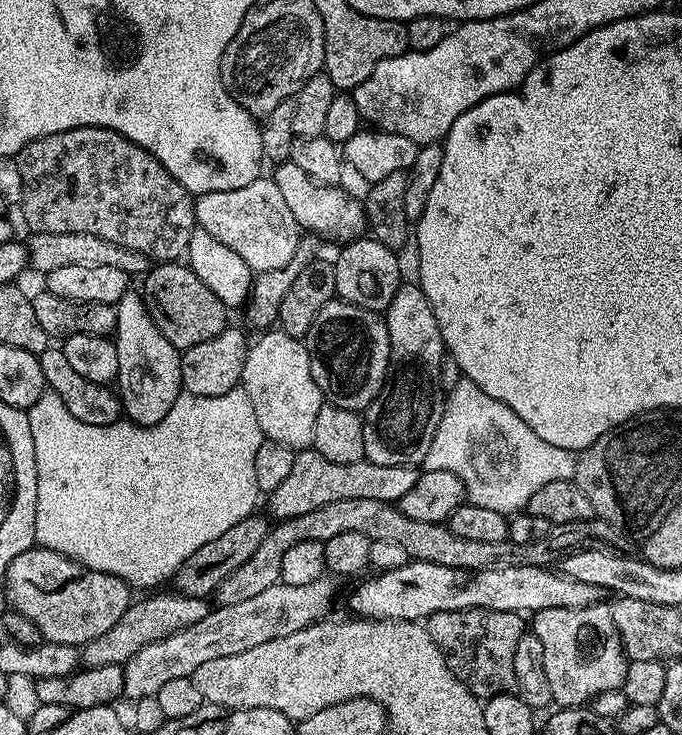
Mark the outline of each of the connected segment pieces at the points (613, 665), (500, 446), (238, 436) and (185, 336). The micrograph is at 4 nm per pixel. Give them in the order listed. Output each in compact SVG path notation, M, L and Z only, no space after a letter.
M601 602L581 608L551 608L535 613L530 620L530 631L542 642L542 666L546 666L546 678L550 682L553 701L562 708L578 708L587 705L592 697L606 694L608 690L623 689L629 659L624 655L618 630L614 626L612 609Z
M463 378L447 393L444 412L423 467L450 470L464 483L471 503L486 506L486 510L519 514L527 509L530 498L541 486L573 479L576 457L577 453L538 438L506 402L490 398L473 380Z
M239 387L231 388L226 394L221 396L189 396L181 394L174 402L174 406L170 406L170 414L166 414L166 418L162 418L162 422L158 422L149 428L143 428L141 424L131 422L117 422L107 424L106 426L90 426L86 422L78 422L78 418L74 418L74 414L70 414L70 410L66 410L66 406L62 406L62 398L58 398L58 394L44 391L38 398L38 402L34 402L34 406L27 408L28 421L30 422L30 438L34 438L34 458L36 459L36 477L38 478L38 502L36 503L36 544L42 548L49 548L58 554L68 556L74 562L78 562L82 566L86 566L90 570L98 570L106 574L114 574L118 578L122 578L127 582L128 587L133 590L156 590L161 587L163 580L171 581L176 575L176 571L182 566L182 562L186 562L186 558L190 558L190 554L194 554L194 550L198 550L201 546L206 546L206 542L214 542L214 538L222 538L222 534L226 534L226 530L230 530L230 526L238 526L238 522L242 522L247 516L253 515L257 511L256 499L261 499L262 494L258 490L258 482L254 482L254 454L258 454L258 446L262 446L264 441L264 432L258 426L258 414L254 414L254 406L246 398L241 398L242 392Z
M157 263L143 280L142 295L146 310L150 310L150 318L154 318L166 342L170 342L175 348L183 350L198 346L198 342L210 342L210 338L222 334L222 330L229 327L229 309L197 274L191 271L187 263Z

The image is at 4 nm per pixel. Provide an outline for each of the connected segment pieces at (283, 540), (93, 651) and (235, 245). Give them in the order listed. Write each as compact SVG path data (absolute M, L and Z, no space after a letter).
M342 498L342 502L326 502L326 506L318 506L318 510L310 510L310 514L298 514L298 518L282 520L271 525L266 538L262 538L262 546L254 550L253 556L234 574L226 574L222 582L218 582L214 593L215 603L219 606L234 606L238 602L246 602L262 590L270 590L270 586L280 583L282 574L282 558L298 542L324 542L335 538L337 534L366 534L366 538L378 542L389 541L406 549L409 561L425 560L438 566L450 566L454 570L477 572L478 570L502 570L510 566L538 566L546 568L555 565L564 556L574 554L587 548L623 549L626 543L624 533L605 520L593 518L577 524L562 524L553 527L542 542L533 542L526 546L518 546L508 539L502 542L474 542L470 538L461 538L454 534L447 523L417 522L414 518L406 518L396 504L374 502L374 498Z
M156 590L151 594L144 594L141 598L133 599L129 604L126 614L106 630L98 638L94 638L82 648L83 667L93 668L94 666L123 666L142 646L150 646L150 642L170 638L170 634L178 634L178 630L186 630L186 626L194 626L194 622L202 622L210 610L209 601L205 598L194 598L183 596L175 590Z
M271 178L250 182L242 190L205 192L195 201L194 215L198 227L230 246L256 274L286 266L302 239L300 225Z

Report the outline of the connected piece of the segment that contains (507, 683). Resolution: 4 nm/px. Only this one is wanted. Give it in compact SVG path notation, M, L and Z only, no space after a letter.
M485 608L446 610L429 616L426 627L432 641L444 651L452 673L475 696L500 696L515 689L514 650L518 647L518 638L522 638L526 630L526 620L521 613Z

